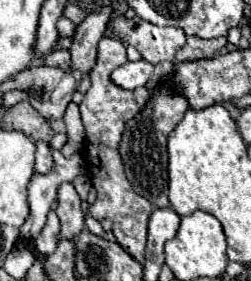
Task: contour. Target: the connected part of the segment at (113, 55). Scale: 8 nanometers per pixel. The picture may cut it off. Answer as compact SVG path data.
M104 35L102 41L98 43L98 57L96 57L96 65L90 73L92 77L92 85L84 95L84 101L80 103L80 113L82 113L82 121L86 127L86 153L84 153L84 161L86 161L86 169L90 173L92 185L98 191L96 203L90 207L90 215L98 221L102 221L104 217L114 221L114 235L118 239L118 243L140 263L144 263L144 247L146 247L146 229L148 229L148 219L152 213L152 205L140 197L138 193L134 193L134 189L130 187L126 175L124 175L124 165L122 159L118 155L118 145L122 139L122 131L124 131L124 123L128 119L132 119L148 101L148 89L136 89L136 91L126 91L118 85L114 85L110 81L110 73L120 67L122 63L126 63L126 47L120 39L114 39L110 35Z

